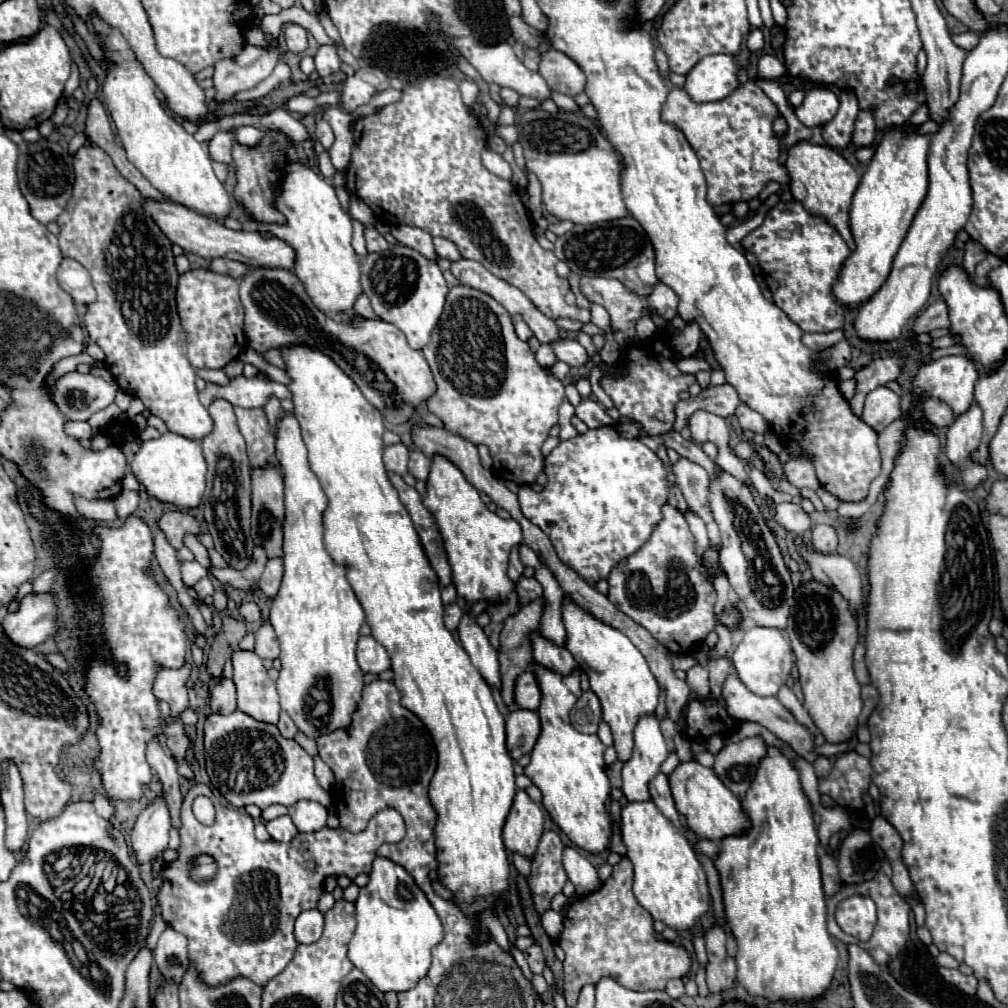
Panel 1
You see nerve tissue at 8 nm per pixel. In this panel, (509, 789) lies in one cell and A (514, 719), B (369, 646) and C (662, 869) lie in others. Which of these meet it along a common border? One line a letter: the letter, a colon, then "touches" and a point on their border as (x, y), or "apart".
A: touches (505, 741)
B: touches (384, 647)
C: apart

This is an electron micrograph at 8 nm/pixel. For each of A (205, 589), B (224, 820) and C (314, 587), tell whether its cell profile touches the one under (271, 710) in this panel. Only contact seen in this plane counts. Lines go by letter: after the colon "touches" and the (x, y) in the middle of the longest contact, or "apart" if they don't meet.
A: apart
B: apart
C: touches (278, 696)

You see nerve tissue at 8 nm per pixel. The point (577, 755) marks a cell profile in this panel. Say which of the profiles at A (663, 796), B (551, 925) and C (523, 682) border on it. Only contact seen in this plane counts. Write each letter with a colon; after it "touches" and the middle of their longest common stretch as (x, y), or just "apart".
A: apart
B: apart
C: touches (538, 687)

